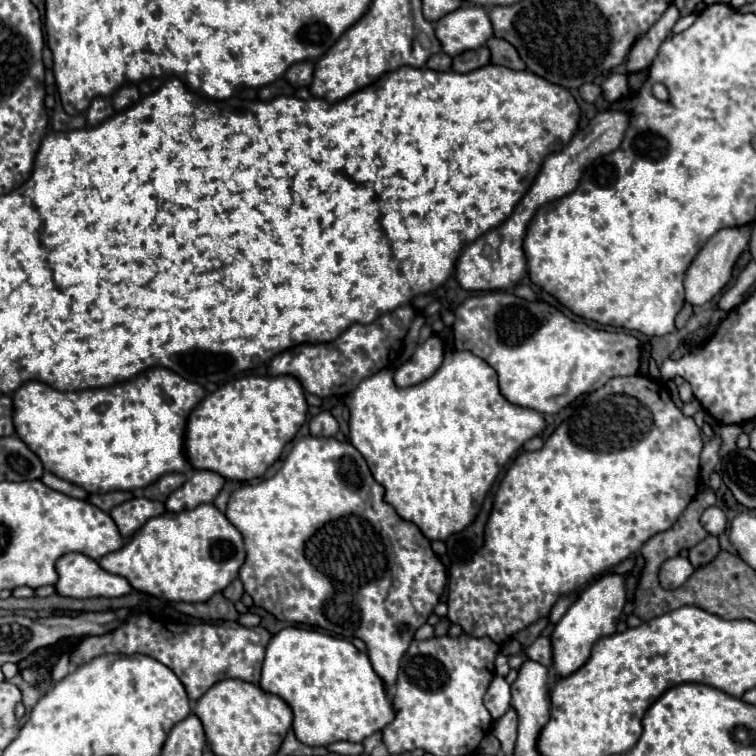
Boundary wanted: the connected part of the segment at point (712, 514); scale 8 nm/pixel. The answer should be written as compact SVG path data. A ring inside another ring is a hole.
M711 506L711 508L707 508L707 510L701 514L701 524L703 524L703 528L705 528L709 534L719 536L719 534L725 530L725 526L727 526L727 518L725 518L725 514L723 514L721 508Z

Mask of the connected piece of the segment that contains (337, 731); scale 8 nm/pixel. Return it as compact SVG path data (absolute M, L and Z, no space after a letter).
M283 628L267 644L267 654L261 670L259 688L263 692L283 698L293 710L293 732L299 742L307 746L329 746L333 742L363 742L373 732L381 730L393 720L393 706L387 698L381 678L373 672L365 652L359 652L351 641L317 630Z

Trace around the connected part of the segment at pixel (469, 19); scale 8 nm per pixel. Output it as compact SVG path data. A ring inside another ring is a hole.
M465 4L437 20L435 34L449 56L457 56L467 48L479 48L493 36L485 8L473 4Z

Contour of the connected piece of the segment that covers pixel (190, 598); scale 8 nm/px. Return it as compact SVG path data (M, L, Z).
M199 504L193 510L163 512L147 520L123 548L105 554L99 566L123 576L135 590L171 602L205 602L221 592L239 572L245 560L239 530L213 504Z

